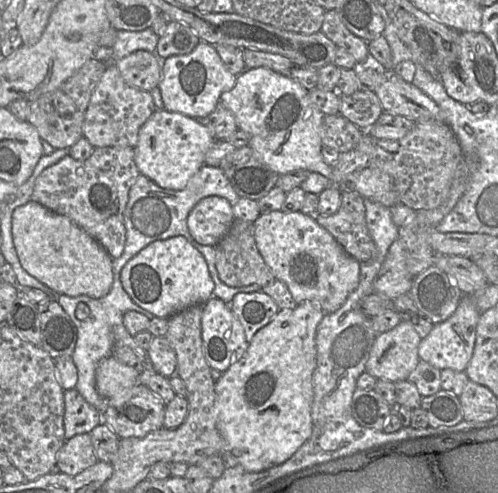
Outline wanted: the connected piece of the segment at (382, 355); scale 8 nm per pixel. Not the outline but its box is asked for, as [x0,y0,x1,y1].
[365,320,421,383]

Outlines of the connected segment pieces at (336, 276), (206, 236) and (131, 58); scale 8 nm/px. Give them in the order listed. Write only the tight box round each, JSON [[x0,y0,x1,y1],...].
[[253,211,360,313],[187,196,235,247],[116,50,160,92]]

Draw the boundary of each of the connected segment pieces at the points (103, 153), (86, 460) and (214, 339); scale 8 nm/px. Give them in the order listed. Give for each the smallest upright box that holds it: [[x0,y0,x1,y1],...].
[[31,147,139,259],[56,433,97,476],[201,296,249,373]]

